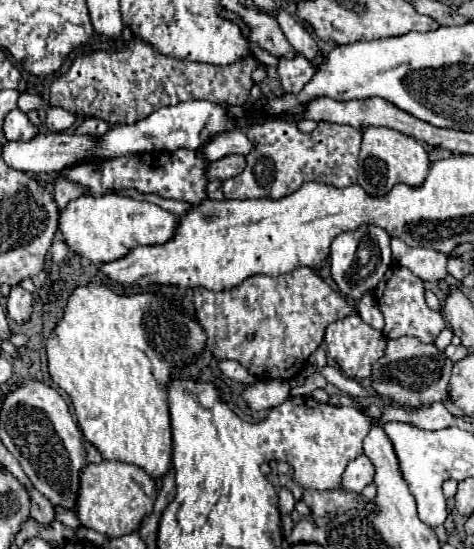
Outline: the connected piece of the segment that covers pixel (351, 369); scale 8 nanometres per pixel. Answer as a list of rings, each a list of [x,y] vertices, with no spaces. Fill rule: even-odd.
[[[349,316],[329,324],[325,330],[325,342],[327,342],[327,354],[339,364],[341,372],[349,378],[369,378],[371,366],[385,356],[387,348],[385,334],[371,328],[367,322],[361,320],[361,316]]]

